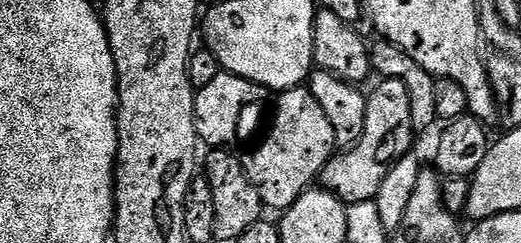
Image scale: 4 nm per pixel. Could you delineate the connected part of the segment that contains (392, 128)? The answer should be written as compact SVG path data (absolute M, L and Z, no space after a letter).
M386 78L380 79L378 82L380 84L375 89L370 89L367 92L365 130L361 134L361 138L353 148L335 154L324 166L321 173L322 187L333 193L346 205L374 200L377 190L381 190L381 182L385 182L385 174L390 170L392 164L400 156L408 155L409 148L406 148L403 144L411 144L417 139L417 133L413 126L413 102L409 102L409 89L405 86L405 82Z

